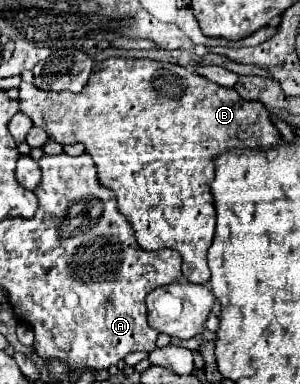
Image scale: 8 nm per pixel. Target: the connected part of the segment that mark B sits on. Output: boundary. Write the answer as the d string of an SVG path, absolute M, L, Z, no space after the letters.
M105 59L95 65L87 87L79 95L69 91L45 93L35 85L21 81L19 111L25 113L33 125L45 129L49 139L61 145L83 143L99 169L99 181L115 191L119 211L133 225L137 243L147 251L163 247L179 251L183 259L183 277L201 285L211 277L207 249L211 247L215 233L215 205L211 195L215 157L233 149L235 139L259 139L263 149L281 143L279 129L271 123L267 109L259 101L243 101L235 89L219 87L185 67L151 59Z

